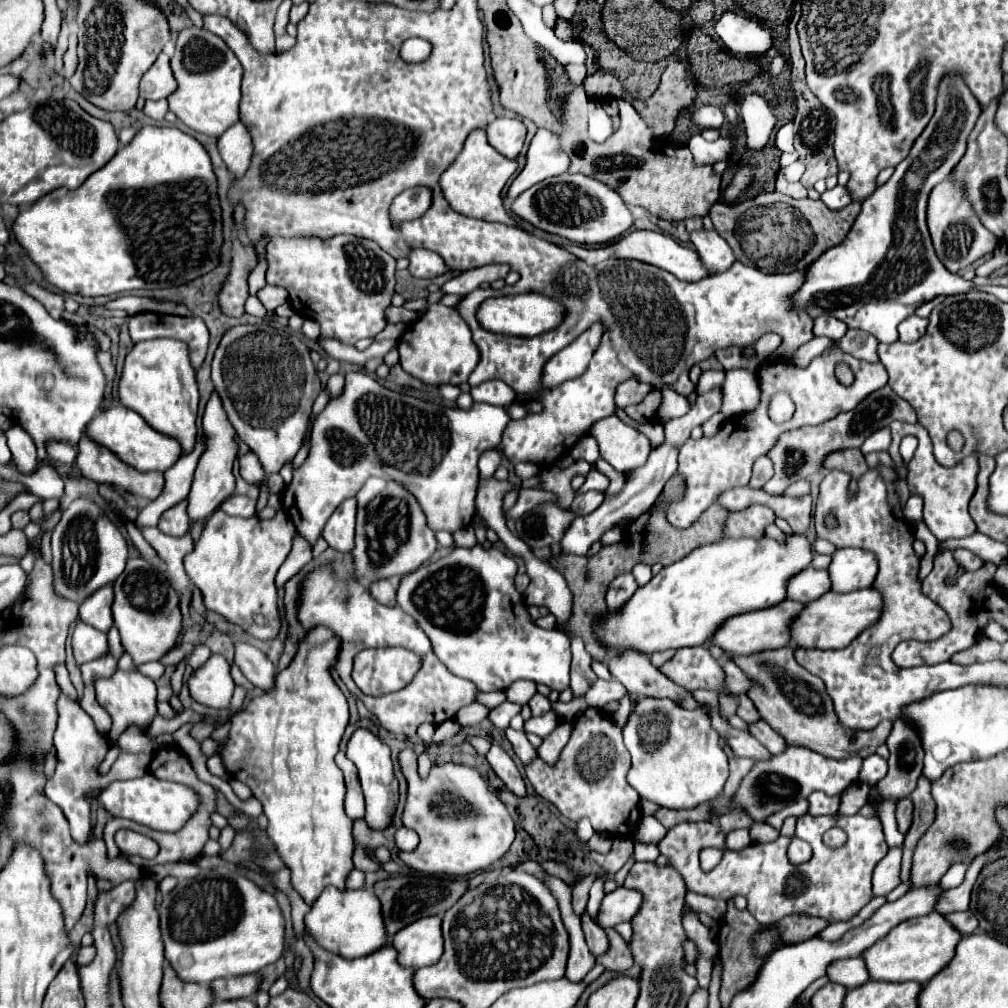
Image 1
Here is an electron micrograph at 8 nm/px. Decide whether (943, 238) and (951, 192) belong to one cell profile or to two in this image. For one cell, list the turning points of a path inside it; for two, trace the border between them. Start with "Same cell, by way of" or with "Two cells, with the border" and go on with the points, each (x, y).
Same cell, by way of (939, 236)

